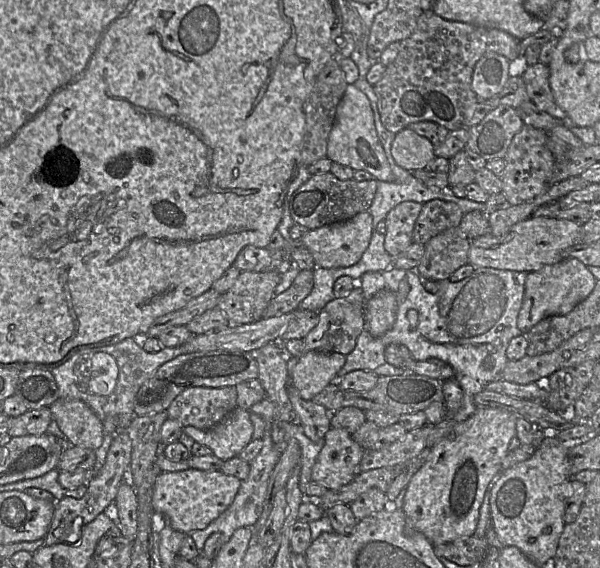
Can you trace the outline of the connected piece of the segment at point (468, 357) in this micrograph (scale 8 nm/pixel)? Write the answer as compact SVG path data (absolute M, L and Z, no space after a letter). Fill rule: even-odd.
M391 266L384 271L363 274L356 280L356 286L362 289L365 303L382 290L396 295L395 323L381 336L385 348L390 344L402 344L416 361L434 357L452 366L454 379L463 391L463 401L458 411L447 417L459 423L468 419L478 408L474 396L484 390L486 384L501 380L501 373L508 361L508 344L512 338L522 334L517 327L517 317L523 303L527 275L527 272L479 267L458 282L449 279L436 281L438 291L431 294L423 288L423 279L416 271ZM412 309L418 313L415 328L410 327L406 317Z

